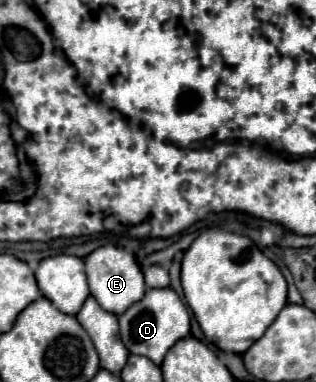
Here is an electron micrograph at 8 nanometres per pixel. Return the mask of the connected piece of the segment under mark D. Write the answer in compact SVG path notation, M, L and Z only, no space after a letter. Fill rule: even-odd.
M147 288L145 296L119 314L121 340L131 354L149 356L157 366L163 362L167 350L181 338L189 336L189 310L173 288Z

